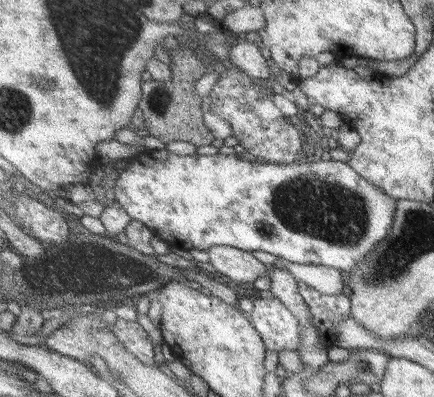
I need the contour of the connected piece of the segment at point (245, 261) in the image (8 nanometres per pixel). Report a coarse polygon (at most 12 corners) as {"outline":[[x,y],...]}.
{"outline":[[219,245],[207,253],[216,271],[254,283],[272,269],[246,250]]}

